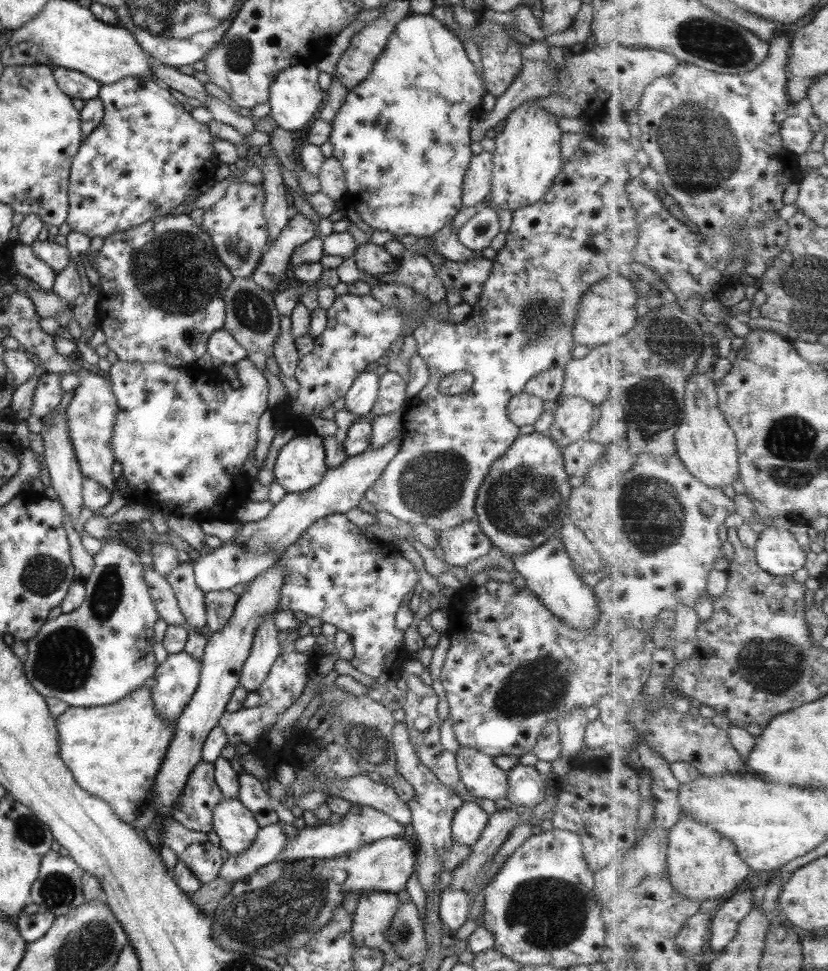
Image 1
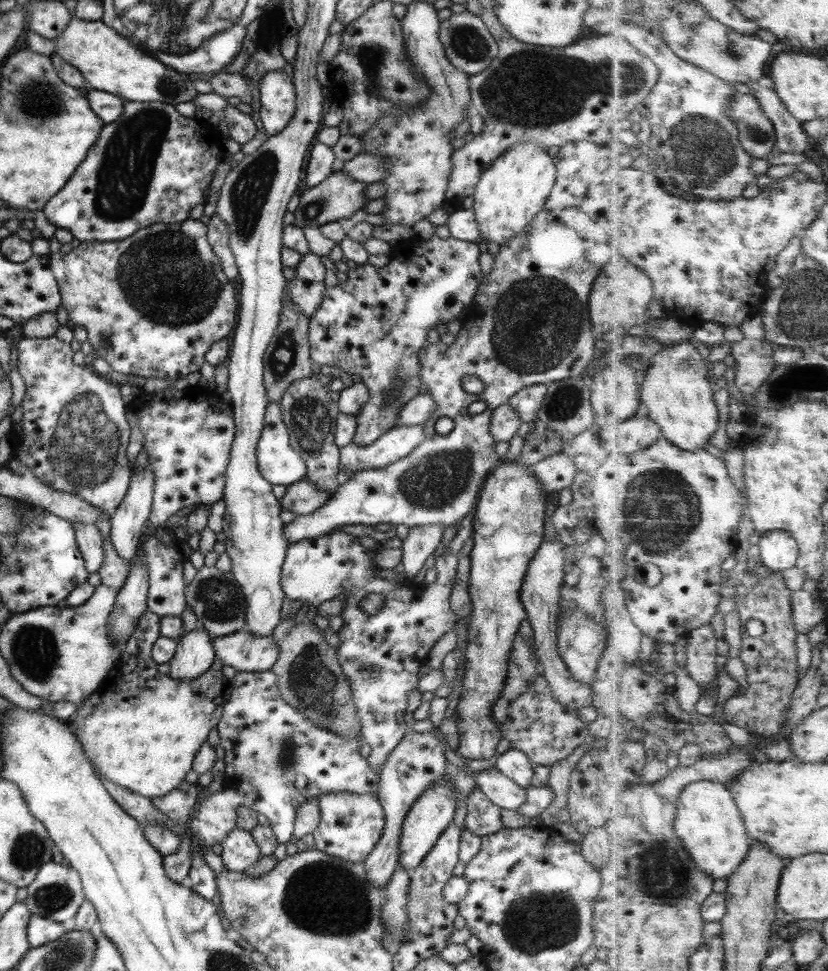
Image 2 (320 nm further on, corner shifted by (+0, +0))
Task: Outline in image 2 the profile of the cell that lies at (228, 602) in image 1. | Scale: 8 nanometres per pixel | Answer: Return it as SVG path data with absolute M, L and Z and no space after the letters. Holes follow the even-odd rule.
M203 565L185 587L184 595L187 607L197 618L198 625L211 637L245 630L246 600L229 572L222 573L214 566Z

